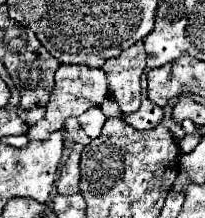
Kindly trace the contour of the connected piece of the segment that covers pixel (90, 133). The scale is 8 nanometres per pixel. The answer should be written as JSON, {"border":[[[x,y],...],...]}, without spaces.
{"border":[[[91,107],[83,115],[79,115],[79,125],[83,127],[83,131],[87,133],[87,137],[91,137],[91,139],[95,139],[95,137],[101,135],[103,123],[105,123],[105,115],[101,113],[99,107]]]}

